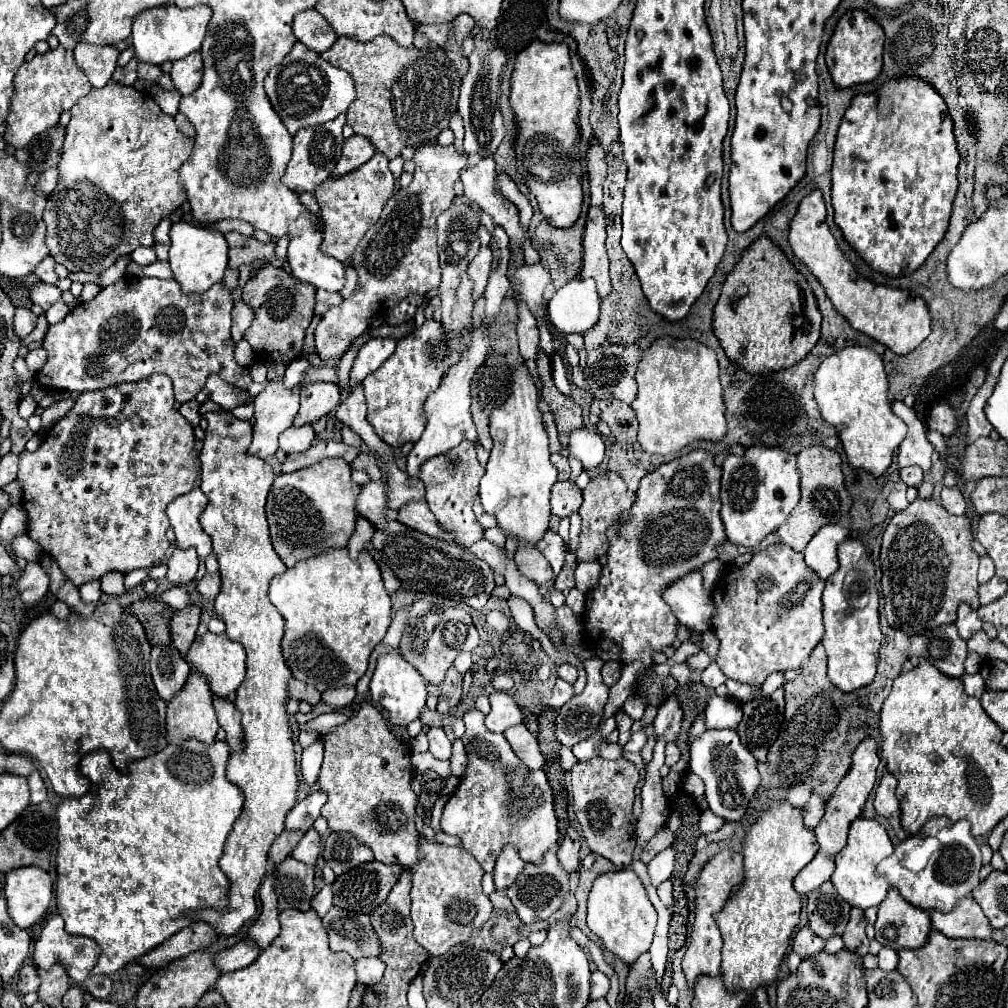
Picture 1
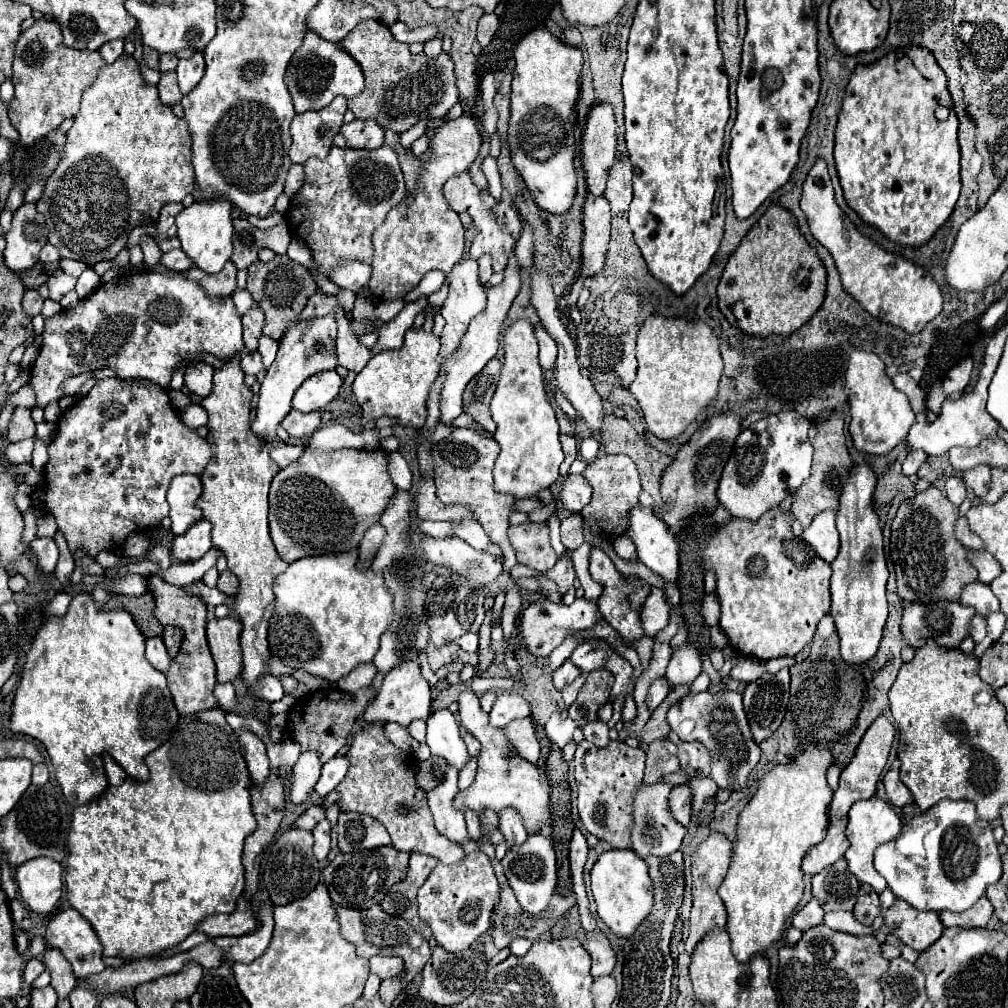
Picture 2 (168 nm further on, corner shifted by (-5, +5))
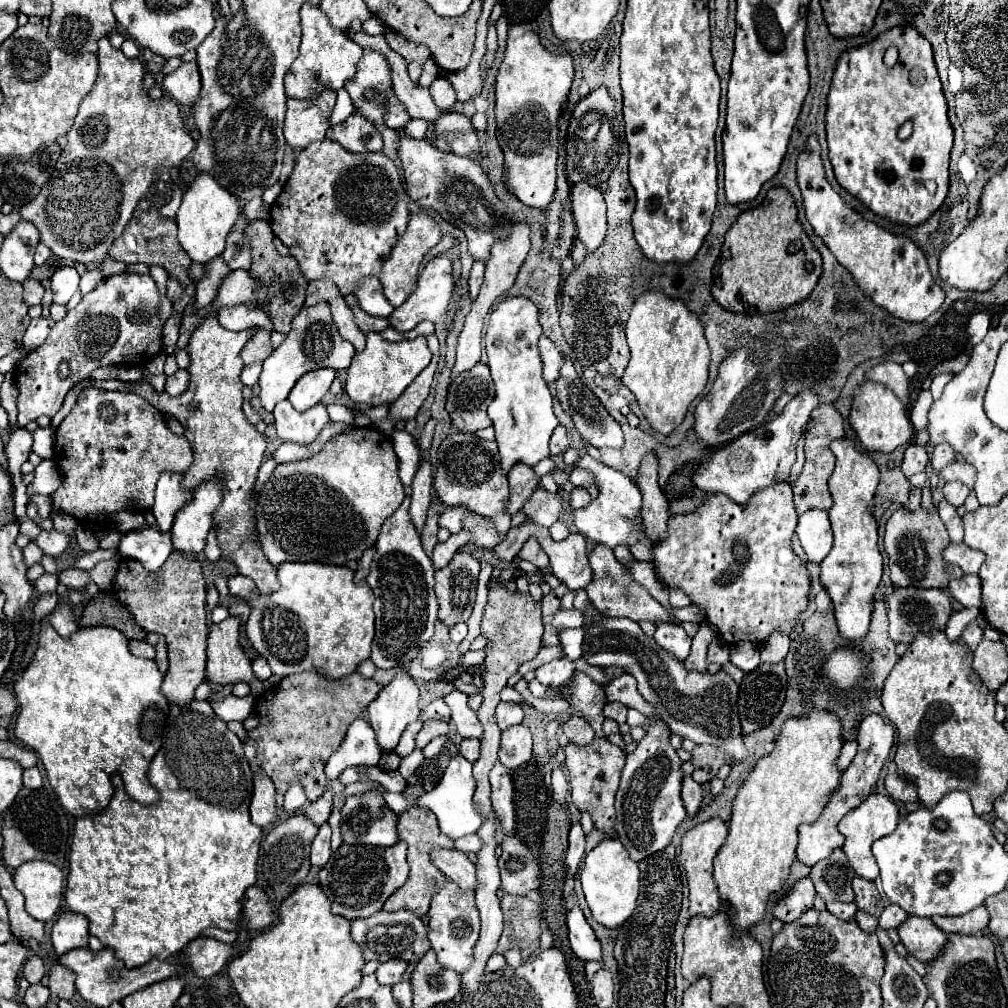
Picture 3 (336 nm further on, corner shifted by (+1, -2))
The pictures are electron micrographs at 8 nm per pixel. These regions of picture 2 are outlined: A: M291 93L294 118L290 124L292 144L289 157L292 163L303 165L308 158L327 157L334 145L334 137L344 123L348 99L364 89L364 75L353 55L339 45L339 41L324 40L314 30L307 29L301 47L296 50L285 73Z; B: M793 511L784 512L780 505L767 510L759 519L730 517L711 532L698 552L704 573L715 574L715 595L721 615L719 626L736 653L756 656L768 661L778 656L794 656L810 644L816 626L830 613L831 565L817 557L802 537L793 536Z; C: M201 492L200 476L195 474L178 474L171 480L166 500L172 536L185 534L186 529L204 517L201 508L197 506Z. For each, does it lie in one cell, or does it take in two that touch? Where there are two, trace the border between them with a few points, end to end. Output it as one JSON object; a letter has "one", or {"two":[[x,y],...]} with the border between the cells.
{"A":{"two":[[347,99],[343,95],[337,95],[319,109],[306,109],[295,114]]},"B":"one","C":"one"}

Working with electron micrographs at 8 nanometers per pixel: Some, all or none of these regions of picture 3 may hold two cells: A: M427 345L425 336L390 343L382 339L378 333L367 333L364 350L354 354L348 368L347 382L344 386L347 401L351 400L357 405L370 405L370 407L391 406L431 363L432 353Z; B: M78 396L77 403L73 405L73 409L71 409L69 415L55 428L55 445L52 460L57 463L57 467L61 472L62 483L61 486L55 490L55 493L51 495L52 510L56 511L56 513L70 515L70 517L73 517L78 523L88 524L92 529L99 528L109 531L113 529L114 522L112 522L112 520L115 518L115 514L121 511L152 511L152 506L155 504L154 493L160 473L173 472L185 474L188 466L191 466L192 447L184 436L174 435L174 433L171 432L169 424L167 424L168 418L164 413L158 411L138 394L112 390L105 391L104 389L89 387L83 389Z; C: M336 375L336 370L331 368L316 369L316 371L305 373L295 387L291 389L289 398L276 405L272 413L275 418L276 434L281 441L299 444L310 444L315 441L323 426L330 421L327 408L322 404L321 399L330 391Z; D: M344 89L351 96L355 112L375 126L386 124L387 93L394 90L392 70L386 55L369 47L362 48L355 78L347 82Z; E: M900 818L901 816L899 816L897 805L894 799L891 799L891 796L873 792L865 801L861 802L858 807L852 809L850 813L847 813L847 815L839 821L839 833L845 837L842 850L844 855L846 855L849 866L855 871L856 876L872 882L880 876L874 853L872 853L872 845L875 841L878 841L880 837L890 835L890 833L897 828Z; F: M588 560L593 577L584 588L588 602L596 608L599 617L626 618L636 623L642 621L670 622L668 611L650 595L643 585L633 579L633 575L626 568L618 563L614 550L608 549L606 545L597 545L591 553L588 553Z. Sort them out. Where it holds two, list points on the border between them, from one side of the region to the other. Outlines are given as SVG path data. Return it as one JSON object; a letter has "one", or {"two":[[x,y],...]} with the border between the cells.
{"A":"one","B":"one","C":{"two":[[288,399],[290,404],[301,412],[319,402],[321,403]]},"D":"one","E":"one","F":"one"}

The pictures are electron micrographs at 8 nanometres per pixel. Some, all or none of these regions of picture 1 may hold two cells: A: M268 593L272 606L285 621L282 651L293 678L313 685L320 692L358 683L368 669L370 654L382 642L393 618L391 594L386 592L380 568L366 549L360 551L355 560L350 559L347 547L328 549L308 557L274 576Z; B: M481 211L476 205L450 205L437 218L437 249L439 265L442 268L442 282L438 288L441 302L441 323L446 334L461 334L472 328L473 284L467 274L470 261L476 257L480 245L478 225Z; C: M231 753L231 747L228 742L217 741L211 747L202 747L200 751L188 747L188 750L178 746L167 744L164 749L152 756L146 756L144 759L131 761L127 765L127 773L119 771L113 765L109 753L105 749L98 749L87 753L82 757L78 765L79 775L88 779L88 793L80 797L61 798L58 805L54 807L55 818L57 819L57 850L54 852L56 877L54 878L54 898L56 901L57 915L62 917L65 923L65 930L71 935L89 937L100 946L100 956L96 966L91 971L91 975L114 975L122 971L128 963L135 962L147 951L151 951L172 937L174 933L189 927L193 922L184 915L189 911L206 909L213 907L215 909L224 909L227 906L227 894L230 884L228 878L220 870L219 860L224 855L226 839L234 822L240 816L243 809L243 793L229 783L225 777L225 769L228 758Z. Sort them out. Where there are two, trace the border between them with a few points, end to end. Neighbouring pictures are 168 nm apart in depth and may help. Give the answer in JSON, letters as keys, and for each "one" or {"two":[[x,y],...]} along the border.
{"A":"one","B":"one","C":"one"}

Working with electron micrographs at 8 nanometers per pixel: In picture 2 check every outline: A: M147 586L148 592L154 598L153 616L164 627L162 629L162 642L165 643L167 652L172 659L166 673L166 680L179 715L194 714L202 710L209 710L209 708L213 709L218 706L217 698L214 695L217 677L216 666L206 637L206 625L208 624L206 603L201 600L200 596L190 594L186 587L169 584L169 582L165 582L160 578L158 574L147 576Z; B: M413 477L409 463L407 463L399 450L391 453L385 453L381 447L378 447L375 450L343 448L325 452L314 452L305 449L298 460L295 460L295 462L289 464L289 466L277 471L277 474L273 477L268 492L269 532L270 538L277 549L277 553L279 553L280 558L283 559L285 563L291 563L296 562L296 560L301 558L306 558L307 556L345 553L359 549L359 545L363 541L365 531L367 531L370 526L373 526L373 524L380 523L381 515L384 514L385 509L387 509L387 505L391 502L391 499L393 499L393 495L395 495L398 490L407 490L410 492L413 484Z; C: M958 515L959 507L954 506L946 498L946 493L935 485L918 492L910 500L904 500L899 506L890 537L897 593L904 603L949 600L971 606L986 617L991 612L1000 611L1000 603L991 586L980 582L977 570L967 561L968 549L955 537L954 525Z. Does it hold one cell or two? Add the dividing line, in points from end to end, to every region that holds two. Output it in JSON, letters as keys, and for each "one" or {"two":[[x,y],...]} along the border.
{"A":{"two":[[164,627],[166,625],[173,625],[179,628],[182,633],[179,649],[172,659]]},"B":{"two":[[387,453],[386,468],[388,475],[398,489]]},"C":{"two":[[977,579],[961,588],[959,594],[960,601]]}}

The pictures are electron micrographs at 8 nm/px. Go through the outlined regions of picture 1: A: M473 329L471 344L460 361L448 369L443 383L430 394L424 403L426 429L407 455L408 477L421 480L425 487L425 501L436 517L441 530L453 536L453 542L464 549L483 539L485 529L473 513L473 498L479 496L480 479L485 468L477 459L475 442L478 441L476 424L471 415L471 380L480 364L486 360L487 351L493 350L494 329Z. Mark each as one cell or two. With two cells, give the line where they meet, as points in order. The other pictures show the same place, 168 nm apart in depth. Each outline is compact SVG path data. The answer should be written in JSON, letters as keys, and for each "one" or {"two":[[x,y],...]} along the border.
{"A":{"two":[[474,442],[464,439],[446,453],[430,458],[421,467],[419,472],[420,479]]}}

